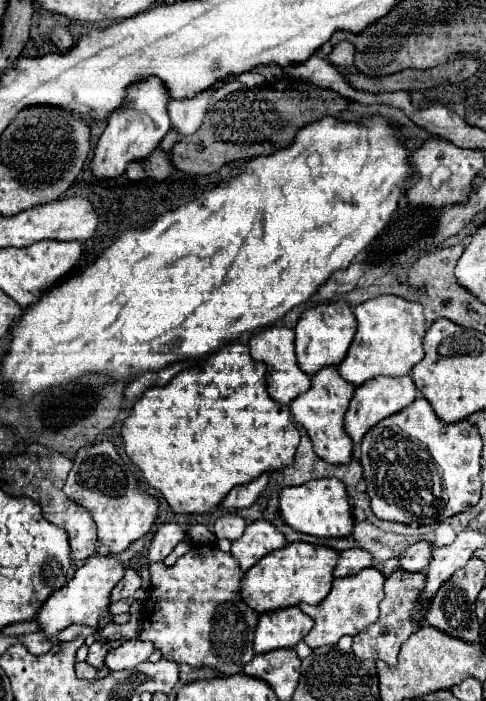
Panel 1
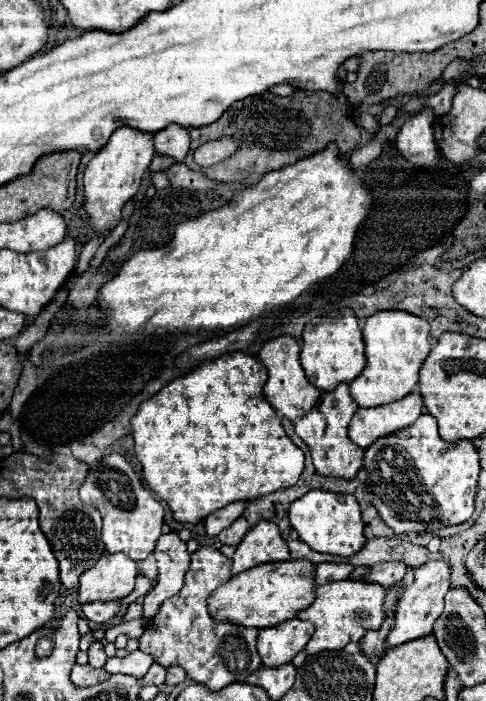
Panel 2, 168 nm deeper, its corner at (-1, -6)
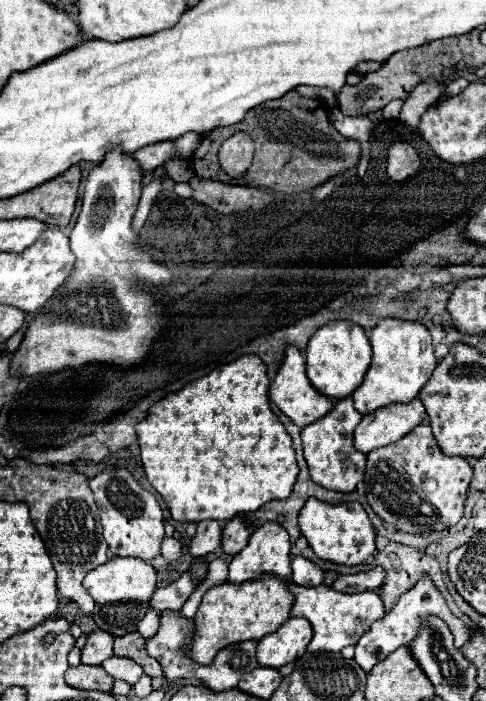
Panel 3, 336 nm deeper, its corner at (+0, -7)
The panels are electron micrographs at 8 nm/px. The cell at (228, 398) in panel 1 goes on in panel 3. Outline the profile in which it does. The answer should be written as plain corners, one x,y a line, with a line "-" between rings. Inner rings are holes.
247,354
247,356
241,356
229,364
223,364
219,368
215,368
213,372
209,372
207,376
187,384
183,390
155,402
147,414
147,418
143,422
139,422
135,428
137,428
137,436
139,436
139,454
141,454
141,462
143,462
143,468
145,468
145,474
147,474
147,480
149,484
165,498
169,510
171,510
171,516
179,522
199,522
199,520
231,520
233,516
237,514
243,514
243,512
255,512
259,510
263,504
271,502
271,500
285,500
291,496
293,492
293,484
295,484
295,478
299,474
299,466
295,462
295,450
293,450
293,442
291,442
291,436
285,432
283,424
279,422
279,418
271,412
271,406
269,406
269,376
267,376
267,366
263,364
263,360
257,356
257,354

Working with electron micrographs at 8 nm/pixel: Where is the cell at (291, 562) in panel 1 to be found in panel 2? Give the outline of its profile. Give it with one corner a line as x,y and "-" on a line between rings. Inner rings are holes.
288,559
262,563
240,575
232,577
224,585
220,585
210,597
210,613
212,617
232,623
240,623
246,627
266,629
288,619
294,619
302,609
306,609
316,599
316,563
308,559

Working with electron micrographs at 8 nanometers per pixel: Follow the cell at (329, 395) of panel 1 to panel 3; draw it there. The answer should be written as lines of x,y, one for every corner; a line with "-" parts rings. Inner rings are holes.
343,398
335,402
333,412
319,418
317,422
305,426
301,430
301,440
303,440
303,454
309,466
311,480
327,490
335,492
353,492
355,486
365,478
365,462
367,456
357,452
353,446
353,430
359,424
363,416
355,410
351,404
351,398

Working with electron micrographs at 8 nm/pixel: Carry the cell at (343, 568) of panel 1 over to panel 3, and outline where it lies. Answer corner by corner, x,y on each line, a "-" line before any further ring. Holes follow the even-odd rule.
295,556
291,566
293,566
291,580
295,584
299,584
299,586
319,586
323,582
323,570
317,564
313,564
311,560
307,560
303,556

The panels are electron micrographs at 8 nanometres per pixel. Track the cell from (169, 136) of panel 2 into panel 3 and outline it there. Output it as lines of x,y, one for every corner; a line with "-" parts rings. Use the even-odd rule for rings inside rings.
173,142
171,144
151,144
147,148
139,148
139,152
131,154
143,170
155,170
163,162
171,160
173,156

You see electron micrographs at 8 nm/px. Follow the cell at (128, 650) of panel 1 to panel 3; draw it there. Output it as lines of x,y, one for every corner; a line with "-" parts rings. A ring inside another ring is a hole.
111,656
111,658
107,658
103,664
101,664
115,680
123,680
123,682
127,682
127,684
135,684
137,680
139,680
139,676
143,674
143,668
137,664
137,662
133,662
133,660
129,660
129,658
119,658
119,656

